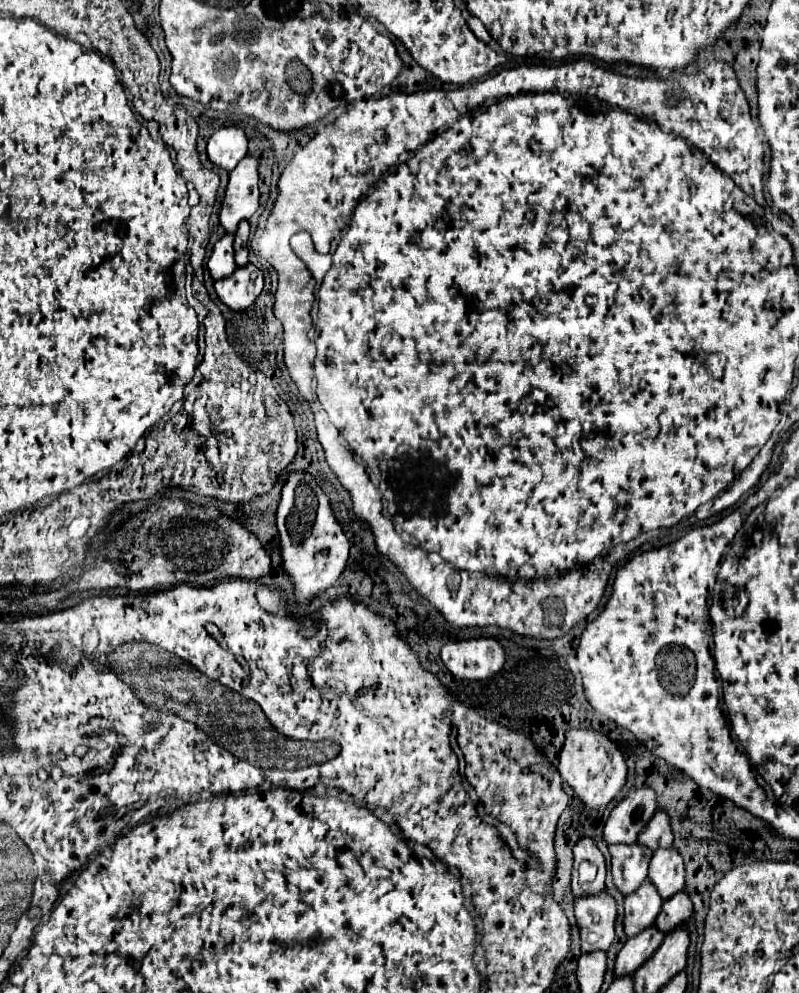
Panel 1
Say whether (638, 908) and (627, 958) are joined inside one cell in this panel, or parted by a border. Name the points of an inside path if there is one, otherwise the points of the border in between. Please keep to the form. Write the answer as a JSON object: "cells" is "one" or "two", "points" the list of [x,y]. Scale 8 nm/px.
{"cells":"two","points":[[627,938],[636,936],[636,934],[642,932],[643,929],[649,928],[651,925],[655,925]]}

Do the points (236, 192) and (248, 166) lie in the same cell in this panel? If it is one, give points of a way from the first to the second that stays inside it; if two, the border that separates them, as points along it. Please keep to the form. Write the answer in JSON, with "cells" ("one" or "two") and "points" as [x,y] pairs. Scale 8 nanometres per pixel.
{"cells":"one","points":[[244,181]]}

